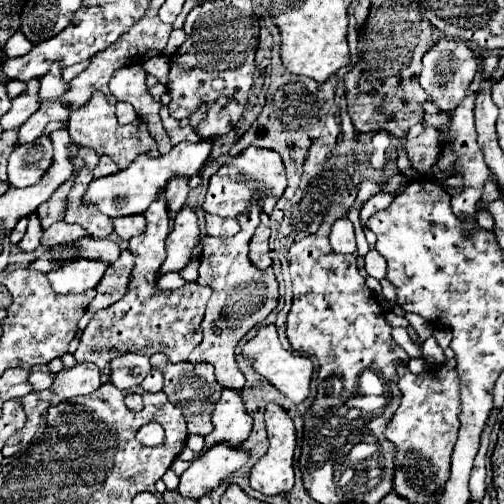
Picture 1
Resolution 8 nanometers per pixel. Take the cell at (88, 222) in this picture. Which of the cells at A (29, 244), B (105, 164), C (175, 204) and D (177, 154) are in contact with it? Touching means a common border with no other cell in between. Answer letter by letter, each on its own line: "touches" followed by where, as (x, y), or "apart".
A: apart
B: apart
C: apart
D: touches (101, 212)

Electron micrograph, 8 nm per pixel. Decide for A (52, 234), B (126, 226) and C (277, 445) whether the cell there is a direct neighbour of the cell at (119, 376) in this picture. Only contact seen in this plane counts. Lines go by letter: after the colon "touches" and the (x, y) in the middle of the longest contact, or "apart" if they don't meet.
A: apart
B: apart
C: apart

